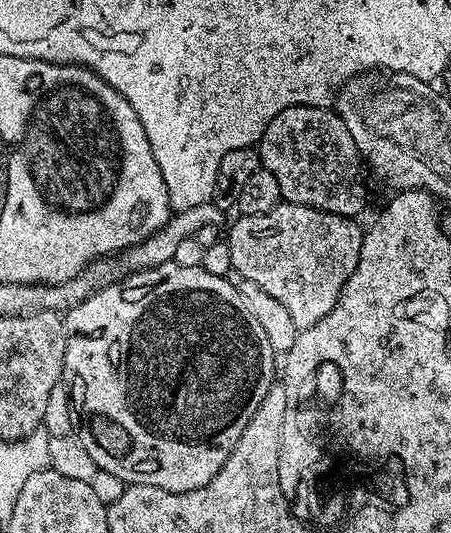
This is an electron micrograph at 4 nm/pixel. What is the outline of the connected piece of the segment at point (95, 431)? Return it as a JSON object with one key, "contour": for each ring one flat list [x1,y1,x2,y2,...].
{"contour":[[173,261,164,265,156,265,152,269,136,271,125,276,126,284,121,287,118,281,107,282,105,287,98,288,94,294,86,298,80,305,71,307,65,312,66,344,64,345,64,369,62,378,70,388,70,406,76,420,76,436,83,443,97,470,116,473,127,485,139,483,152,485,156,489,168,489,172,493,188,493,192,489,200,489,220,473,224,461,236,449,236,441,240,441,240,433,252,421,252,413,260,407,260,401,268,393,268,389,276,381,276,353,272,345,268,345,268,336,260,326,260,321,248,310,244,297,240,297,237,286,227,276,208,273,198,266,184,268]]}

